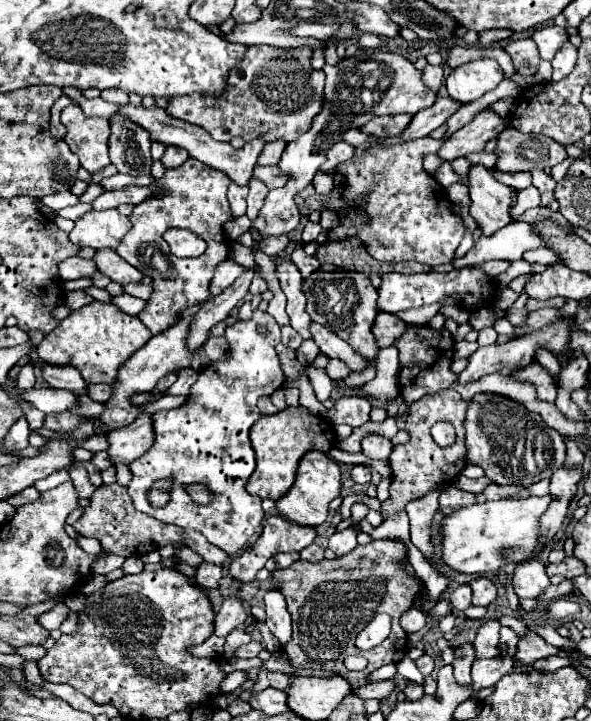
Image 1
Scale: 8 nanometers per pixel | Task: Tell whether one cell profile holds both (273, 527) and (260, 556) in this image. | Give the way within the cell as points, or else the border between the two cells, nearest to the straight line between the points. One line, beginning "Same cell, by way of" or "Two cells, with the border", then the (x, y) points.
Same cell, by way of (269, 542)

